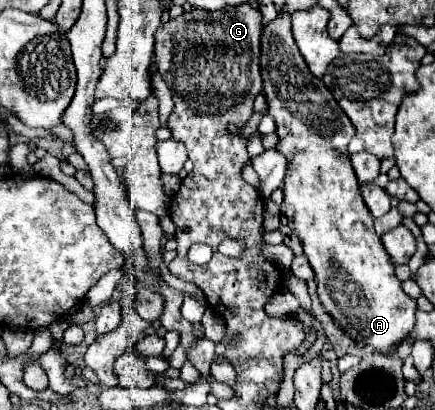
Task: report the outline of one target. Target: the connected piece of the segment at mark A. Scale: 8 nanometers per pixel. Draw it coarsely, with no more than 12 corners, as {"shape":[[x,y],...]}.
{"shape":[[262,30],[282,210],[326,314],[390,354],[416,300],[360,198],[354,126]]}

